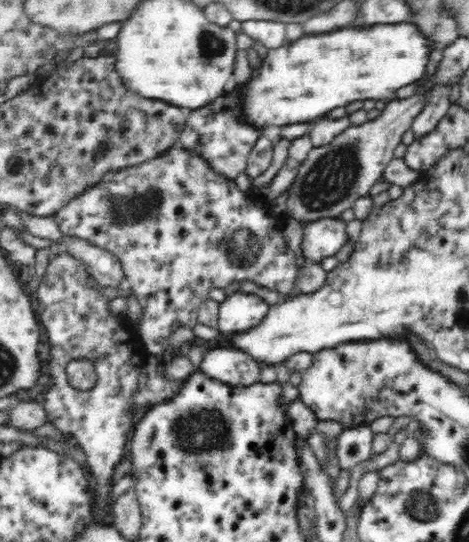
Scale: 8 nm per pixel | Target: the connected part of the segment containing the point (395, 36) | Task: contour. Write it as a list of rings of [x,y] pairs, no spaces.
[[[410,23],[353,25],[334,32],[305,34],[294,41],[288,41],[278,48],[268,49],[264,59],[252,67],[250,80],[236,86],[238,100],[238,120],[242,124],[254,126],[260,132],[266,128],[278,128],[288,124],[305,122],[311,124],[334,108],[347,106],[354,100],[381,100],[390,98],[392,92],[404,84],[420,81],[428,62],[430,45]]]

